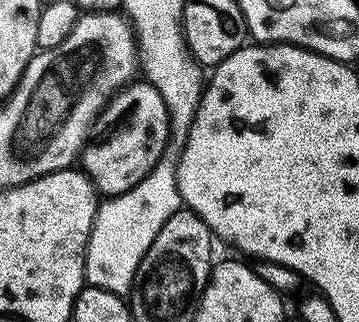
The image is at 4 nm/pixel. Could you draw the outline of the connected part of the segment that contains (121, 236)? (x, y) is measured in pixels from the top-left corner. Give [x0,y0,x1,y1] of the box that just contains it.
[85,167,183,295]

